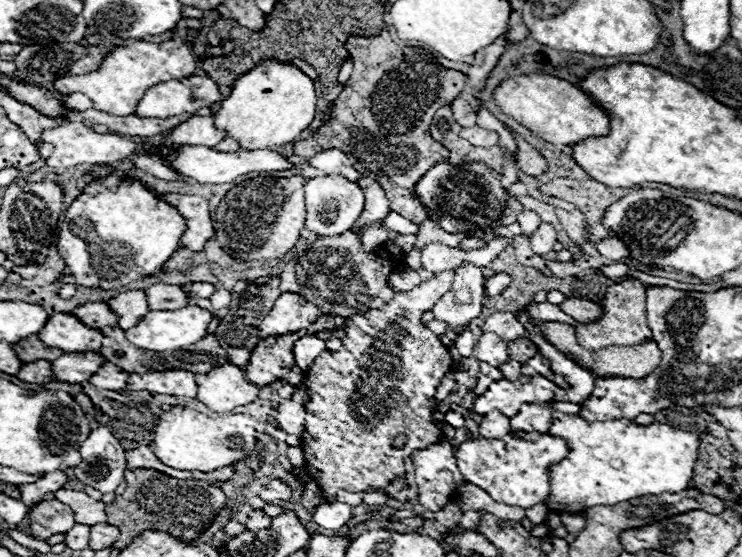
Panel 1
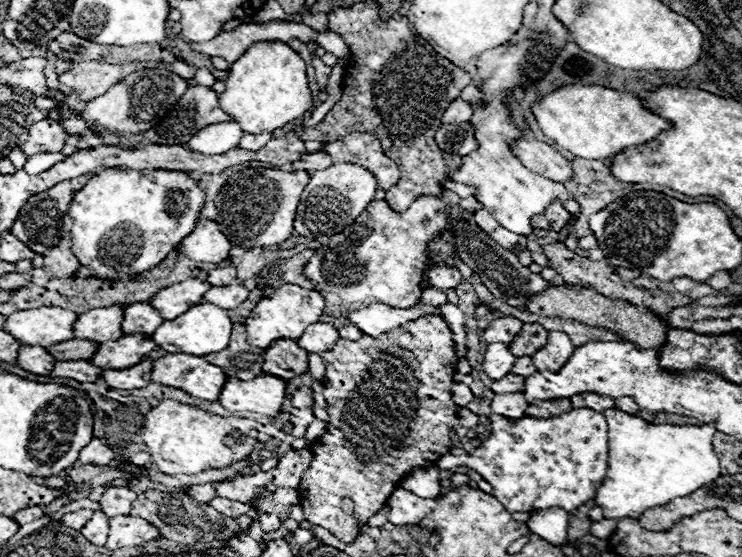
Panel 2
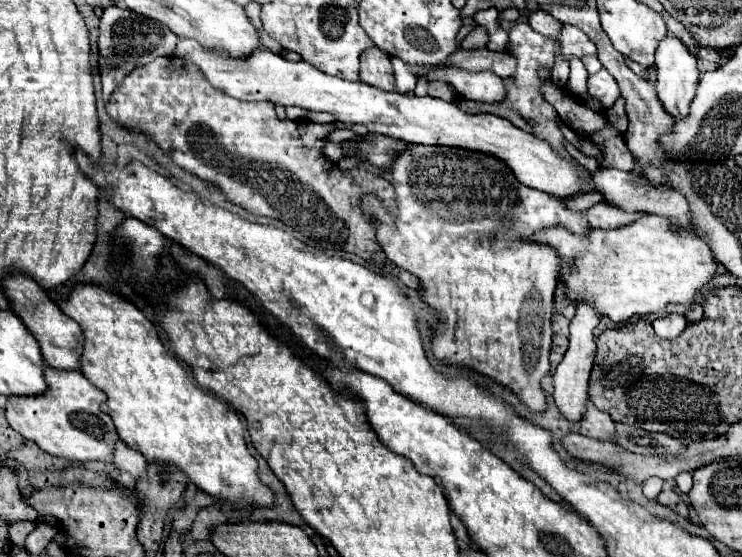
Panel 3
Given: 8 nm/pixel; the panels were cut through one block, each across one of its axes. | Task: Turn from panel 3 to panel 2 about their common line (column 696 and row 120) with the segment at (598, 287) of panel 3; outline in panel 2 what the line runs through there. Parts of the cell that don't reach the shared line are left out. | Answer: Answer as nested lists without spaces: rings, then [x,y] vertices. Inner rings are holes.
[[[256,42],[232,66],[226,78],[226,90],[220,94],[220,108],[234,114],[244,132],[274,132],[300,118],[312,106],[312,94],[306,78],[306,62],[286,42]]]

